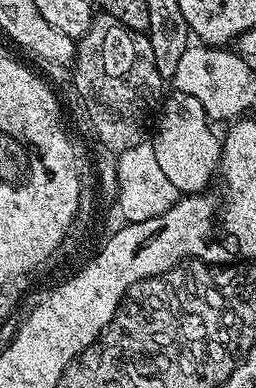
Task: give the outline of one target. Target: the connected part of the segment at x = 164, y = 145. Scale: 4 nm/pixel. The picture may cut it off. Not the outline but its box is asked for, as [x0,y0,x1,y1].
[152,90,221,194]

